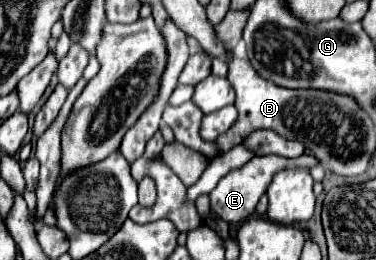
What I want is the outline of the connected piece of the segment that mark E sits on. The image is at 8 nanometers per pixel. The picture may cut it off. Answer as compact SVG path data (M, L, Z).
M279 155L253 157L243 167L229 171L217 183L217 187L209 195L211 211L217 213L225 223L243 223L243 221L247 221L249 217L255 215L257 201L265 193L265 189L269 187L275 173L279 173L279 171L283 171L287 167L311 167L311 165L315 165L315 159L311 159L311 155L301 155L301 157L295 157L295 159L285 159L285 157L279 157Z

